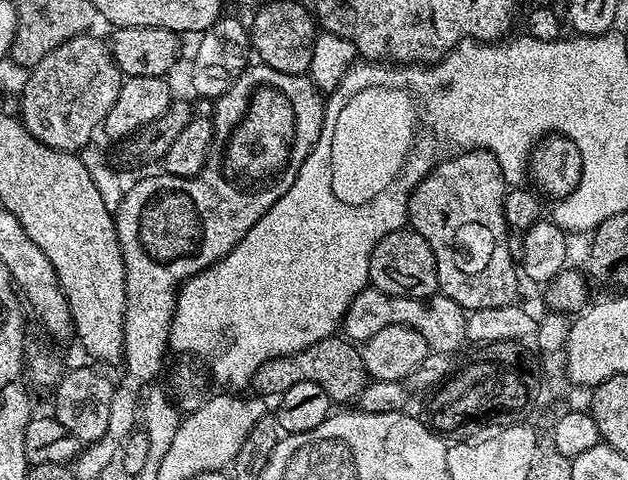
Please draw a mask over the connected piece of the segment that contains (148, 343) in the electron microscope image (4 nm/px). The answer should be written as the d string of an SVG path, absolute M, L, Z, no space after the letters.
M263 63L249 64L228 89L215 98L216 110L210 113L212 148L202 171L193 177L171 177L161 172L160 177L142 178L133 189L125 192L114 210L116 234L126 267L122 369L123 372L132 369L132 381L136 381L136 385L151 386L164 365L164 356L169 356L168 336L178 286L224 258L246 231L290 191L290 183L294 183L302 163L318 143L325 104L325 98L311 77L274 71L274 67Z

